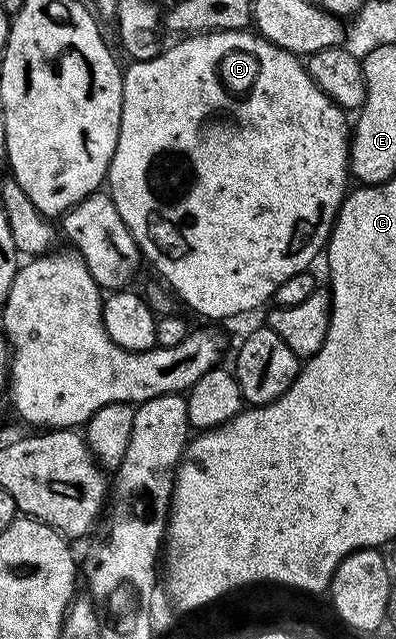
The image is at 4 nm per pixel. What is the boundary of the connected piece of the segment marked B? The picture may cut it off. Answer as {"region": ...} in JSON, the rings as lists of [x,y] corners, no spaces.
{"region":[[[236,29],[236,30],[235,30],[235,31],[223,31],[223,32],[222,32],[222,33],[195,33],[195,34],[192,34],[192,35],[185,35],[185,36],[182,36],[182,37],[181,37],[181,38],[180,38],[180,39],[177,39],[177,40],[174,40],[174,41],[177,41],[177,42],[175,42],[175,43],[174,43],[174,45],[173,45],[173,46],[171,46],[171,47],[170,47],[170,49],[169,49],[169,46],[168,46],[168,47],[165,47],[165,48],[162,48],[162,50],[161,50],[161,52],[159,52],[159,53],[157,53],[157,54],[155,54],[155,55],[154,55],[154,57],[152,57],[152,58],[151,58],[151,59],[147,59],[147,60],[146,60],[146,61],[133,61],[133,62],[132,62],[132,64],[130,64],[130,65],[129,65],[129,66],[128,66],[128,68],[126,68],[126,69],[125,69],[125,71],[126,71],[126,72],[127,72],[127,73],[128,73],[128,75],[129,75],[129,81],[127,81],[127,80],[125,80],[125,79],[124,79],[124,78],[123,78],[123,77],[122,77],[122,78],[121,78],[121,126],[120,126],[120,127],[119,127],[119,139],[118,139],[118,140],[117,140],[117,146],[116,146],[116,147],[115,147],[115,155],[114,155],[114,156],[113,156],[113,158],[112,158],[112,159],[111,159],[111,163],[110,163],[110,164],[109,164],[109,175],[108,175],[108,178],[107,178],[107,192],[108,192],[108,194],[109,194],[109,196],[110,196],[110,197],[112,197],[112,198],[113,198],[113,202],[114,202],[114,203],[115,203],[115,207],[116,207],[116,208],[117,208],[117,210],[118,210],[118,211],[119,211],[119,215],[120,215],[120,216],[121,216],[121,218],[122,218],[122,219],[123,219],[123,223],[127,223],[127,227],[128,227],[128,228],[129,228],[129,229],[130,229],[130,231],[132,231],[132,232],[133,232],[133,238],[134,238],[134,239],[135,239],[135,240],[136,240],[136,241],[137,241],[137,246],[138,246],[138,247],[139,247],[139,248],[140,248],[140,249],[141,249],[141,256],[142,256],[142,258],[144,258],[144,260],[145,260],[145,261],[146,261],[146,262],[148,262],[148,264],[149,264],[149,261],[150,261],[150,263],[151,263],[151,264],[153,264],[153,265],[154,265],[154,267],[155,267],[155,268],[157,268],[157,269],[158,269],[158,271],[159,271],[159,272],[161,272],[161,273],[162,273],[162,275],[163,275],[163,276],[165,276],[165,277],[166,277],[166,279],[167,279],[167,280],[169,280],[169,285],[170,285],[170,287],[169,287],[169,286],[168,286],[168,288],[169,288],[169,289],[170,289],[170,290],[172,290],[172,292],[173,292],[173,293],[174,293],[174,294],[176,294],[176,296],[177,296],[177,297],[178,297],[178,298],[180,298],[180,297],[179,297],[179,296],[181,296],[181,297],[182,297],[182,299],[183,299],[183,300],[185,300],[185,301],[186,301],[186,303],[187,303],[187,304],[189,304],[189,305],[190,305],[190,307],[191,307],[191,308],[193,308],[193,309],[194,309],[194,311],[195,311],[195,312],[197,312],[197,313],[198,313],[198,315],[199,315],[199,316],[201,316],[201,317],[210,317],[210,319],[211,319],[211,320],[213,320],[213,321],[221,321],[221,320],[223,320],[223,319],[224,319],[224,317],[237,317],[237,316],[239,316],[239,315],[240,315],[240,313],[249,313],[249,312],[251,312],[251,311],[252,311],[252,309],[257,309],[257,308],[259,308],[259,307],[260,307],[260,305],[261,305],[261,304],[263,304],[263,303],[264,303],[264,301],[265,301],[265,300],[267,300],[267,299],[268,299],[268,297],[269,297],[269,300],[270,300],[270,298],[272,298],[272,297],[273,297],[273,296],[274,296],[274,294],[276,294],[276,291],[277,291],[277,288],[279,288],[279,287],[280,287],[280,285],[281,285],[281,284],[282,284],[282,283],[283,283],[283,282],[285,282],[285,281],[286,281],[286,280],[287,280],[287,279],[291,279],[291,275],[295,275],[295,274],[296,274],[296,273],[304,273],[304,272],[306,272],[306,270],[308,270],[308,269],[309,269],[309,268],[310,268],[310,266],[309,266],[309,264],[311,264],[311,263],[312,263],[312,261],[313,261],[313,260],[315,260],[315,259],[316,259],[316,257],[317,257],[317,256],[319,256],[319,255],[320,255],[320,253],[321,253],[321,256],[322,256],[322,253],[323,253],[323,250],[324,250],[324,249],[325,249],[325,248],[326,248],[326,246],[328,246],[328,244],[329,244],[329,234],[330,234],[330,233],[332,233],[332,232],[333,232],[333,223],[334,223],[334,221],[336,221],[336,220],[337,220],[337,213],[338,213],[338,212],[339,212],[339,211],[340,211],[340,210],[341,210],[341,205],[342,205],[342,203],[343,203],[343,202],[345,202],[345,198],[346,198],[346,196],[347,196],[347,188],[346,188],[346,189],[345,189],[345,184],[347,184],[347,183],[348,183],[348,181],[351,181],[351,174],[350,174],[350,171],[349,171],[349,143],[350,143],[350,140],[351,140],[351,121],[350,121],[350,118],[349,118],[349,121],[348,121],[348,119],[347,119],[347,118],[345,118],[345,117],[348,117],[348,116],[347,116],[347,113],[346,113],[346,110],[343,110],[343,109],[340,109],[340,108],[339,108],[339,106],[337,106],[337,104],[335,104],[335,102],[333,102],[333,100],[332,100],[332,99],[330,99],[330,97],[328,97],[328,96],[327,96],[327,95],[326,95],[326,94],[325,94],[325,93],[324,93],[324,91],[322,91],[322,89],[320,89],[320,87],[318,87],[318,85],[316,85],[316,83],[314,83],[314,82],[313,82],[313,80],[312,80],[312,79],[311,79],[311,75],[310,75],[310,74],[309,74],[309,70],[308,70],[308,68],[306,68],[306,66],[305,66],[305,65],[304,65],[304,64],[303,64],[303,61],[302,61],[302,58],[301,58],[301,57],[300,57],[300,56],[298,56],[298,54],[295,54],[295,53],[288,53],[288,52],[287,52],[287,51],[286,51],[286,50],[285,50],[285,49],[280,49],[280,48],[279,48],[279,46],[278,46],[278,45],[272,45],[272,44],[271,44],[271,43],[270,43],[270,42],[269,42],[269,41],[267,41],[267,40],[265,40],[265,38],[264,38],[264,37],[262,37],[262,36],[260,36],[260,35],[258,35],[258,34],[257,34],[257,33],[256,33],[256,32],[253,32],[253,31],[242,31],[242,30],[240,30],[240,29]]]}

